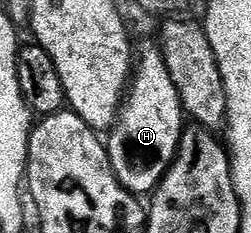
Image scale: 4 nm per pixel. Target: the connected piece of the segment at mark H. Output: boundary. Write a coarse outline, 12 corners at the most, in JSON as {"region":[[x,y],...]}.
{"region":[[163,52],[138,56],[105,139],[119,184],[150,196],[175,160],[181,97]]}

